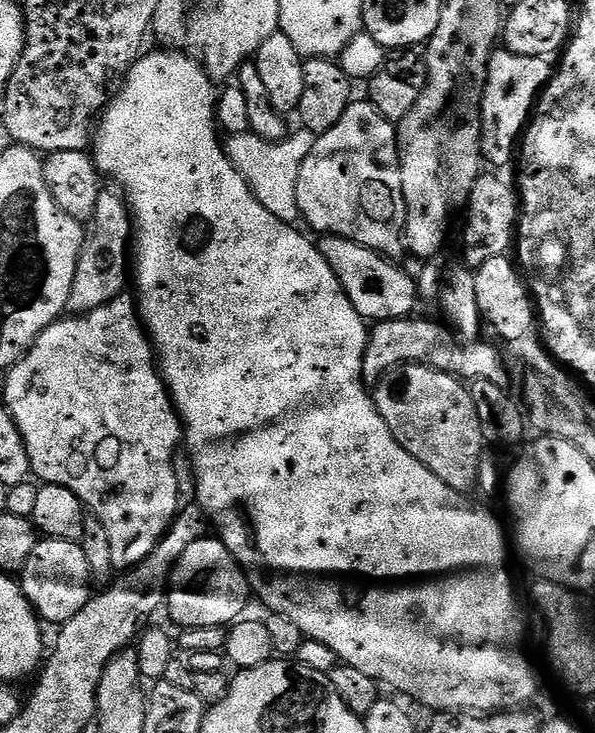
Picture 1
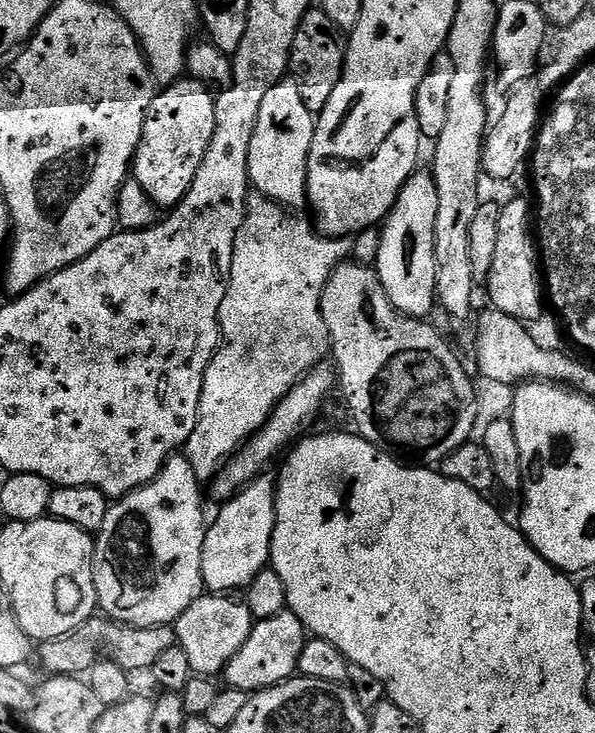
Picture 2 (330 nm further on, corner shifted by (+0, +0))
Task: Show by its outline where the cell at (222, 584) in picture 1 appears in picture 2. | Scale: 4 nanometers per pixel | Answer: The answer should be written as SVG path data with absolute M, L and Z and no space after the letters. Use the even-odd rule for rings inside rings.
M265 474L256 477L247 488L219 505L216 521L207 525L202 546L202 578L212 594L232 594L235 588L247 589L258 574L269 567L276 525L277 481Z

